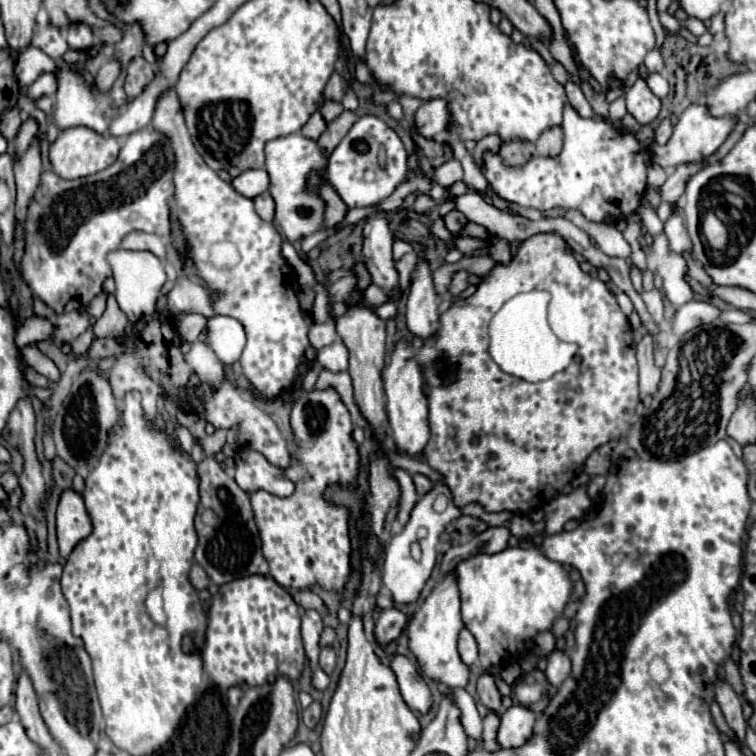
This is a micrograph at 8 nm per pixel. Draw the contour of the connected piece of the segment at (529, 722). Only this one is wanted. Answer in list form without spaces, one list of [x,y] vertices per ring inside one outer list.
[[[513,705],[501,715],[497,743],[501,747],[521,747],[533,735],[535,713],[523,705]]]

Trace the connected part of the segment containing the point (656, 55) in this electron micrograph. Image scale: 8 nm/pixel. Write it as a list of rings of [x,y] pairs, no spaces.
[[[653,49],[653,51],[649,51],[647,55],[645,55],[645,63],[643,63],[645,67],[647,67],[647,71],[651,71],[651,73],[659,73],[663,67],[665,67],[665,61],[663,61],[663,57],[661,57],[661,53],[659,53],[659,49]]]

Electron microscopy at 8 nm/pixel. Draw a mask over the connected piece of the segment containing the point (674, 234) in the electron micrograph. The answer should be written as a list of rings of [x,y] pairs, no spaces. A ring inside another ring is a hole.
[[[679,207],[665,221],[664,233],[668,238],[671,251],[680,253],[681,249],[685,249],[694,257],[693,246],[690,242],[689,235],[687,235],[687,229],[685,229],[685,219],[683,219],[683,213],[681,213]]]

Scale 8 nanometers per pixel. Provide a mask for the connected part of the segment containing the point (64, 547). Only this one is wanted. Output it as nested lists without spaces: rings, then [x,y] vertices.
[[[73,489],[61,495],[57,507],[57,539],[63,557],[69,557],[79,541],[91,533],[89,515],[83,503],[83,497]]]

